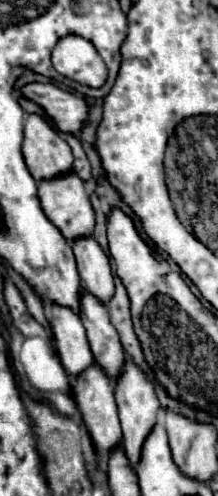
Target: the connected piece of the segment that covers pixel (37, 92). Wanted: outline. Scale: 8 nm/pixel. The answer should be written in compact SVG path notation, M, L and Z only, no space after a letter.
M30 83L22 91L28 99L44 107L56 127L64 133L78 133L88 121L88 105L74 93L68 93L52 83Z

